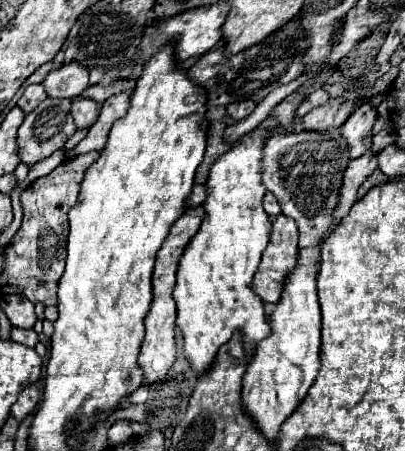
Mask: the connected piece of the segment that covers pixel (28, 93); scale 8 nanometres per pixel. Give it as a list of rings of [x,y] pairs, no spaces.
[[[29,85],[29,87],[25,87],[25,91],[23,91],[23,95],[21,95],[21,99],[19,99],[17,105],[19,105],[25,113],[29,113],[29,111],[33,111],[45,97],[47,97],[47,93],[45,93],[45,89],[43,89],[41,85]]]

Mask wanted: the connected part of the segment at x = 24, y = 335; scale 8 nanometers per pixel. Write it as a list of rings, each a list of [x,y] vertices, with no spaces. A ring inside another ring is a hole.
[[[11,327],[9,337],[11,337],[11,341],[23,343],[23,345],[29,345],[29,347],[35,347],[35,343],[39,341],[39,335],[33,329],[13,329]]]

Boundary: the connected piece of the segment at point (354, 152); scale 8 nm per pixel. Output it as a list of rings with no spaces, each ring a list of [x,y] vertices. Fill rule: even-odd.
[[[363,103],[353,111],[349,121],[341,125],[341,135],[349,145],[351,159],[361,157],[371,147],[371,127],[375,119],[377,119],[377,111],[369,103]]]

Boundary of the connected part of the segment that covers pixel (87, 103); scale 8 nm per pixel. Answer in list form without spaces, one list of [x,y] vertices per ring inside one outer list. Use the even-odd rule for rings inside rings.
[[[75,99],[71,113],[77,129],[91,127],[99,117],[99,105],[93,99]]]

